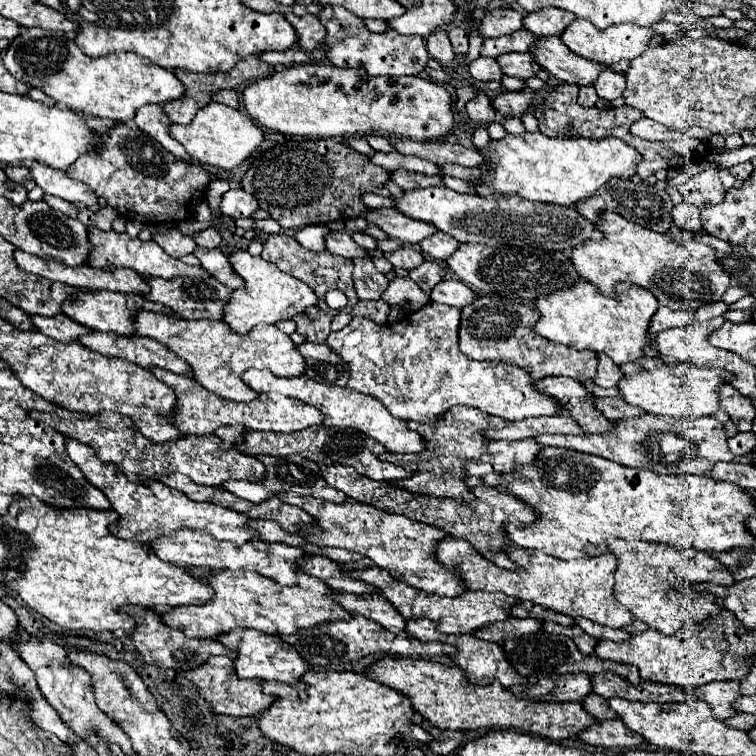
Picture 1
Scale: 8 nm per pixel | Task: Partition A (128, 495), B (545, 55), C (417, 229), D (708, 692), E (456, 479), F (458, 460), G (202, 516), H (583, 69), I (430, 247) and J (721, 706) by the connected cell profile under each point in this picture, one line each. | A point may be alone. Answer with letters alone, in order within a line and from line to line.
A G
B H
C
D J
E F
I

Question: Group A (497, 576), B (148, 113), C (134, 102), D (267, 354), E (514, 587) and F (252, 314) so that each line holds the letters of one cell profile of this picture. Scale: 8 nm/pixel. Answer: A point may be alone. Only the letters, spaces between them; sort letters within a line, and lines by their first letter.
A E
B
C
D
F

